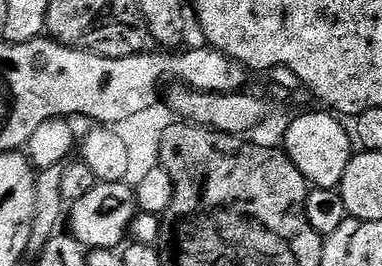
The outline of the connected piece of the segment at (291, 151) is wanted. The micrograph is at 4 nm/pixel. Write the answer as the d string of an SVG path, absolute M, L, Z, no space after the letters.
M327 110L319 111L323 112L307 112L304 116L294 117L290 121L282 147L297 170L301 170L308 185L338 189L339 183L343 181L345 166L349 166L353 155L353 141L348 125L338 115Z

